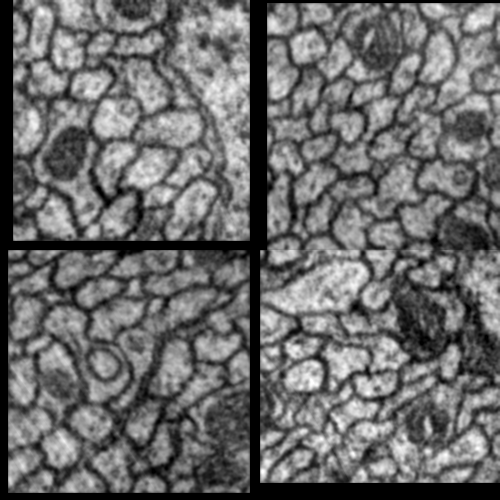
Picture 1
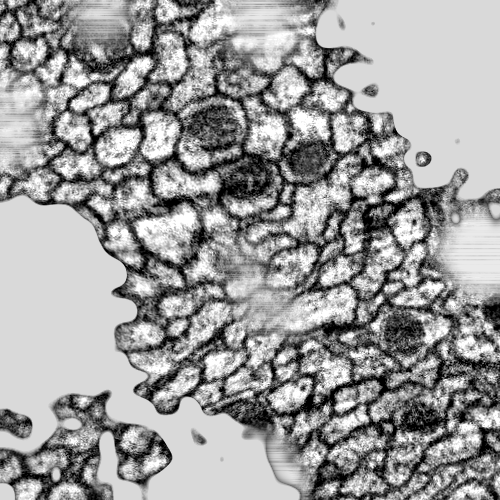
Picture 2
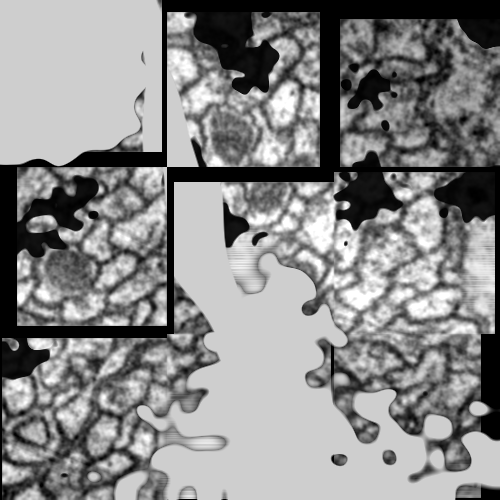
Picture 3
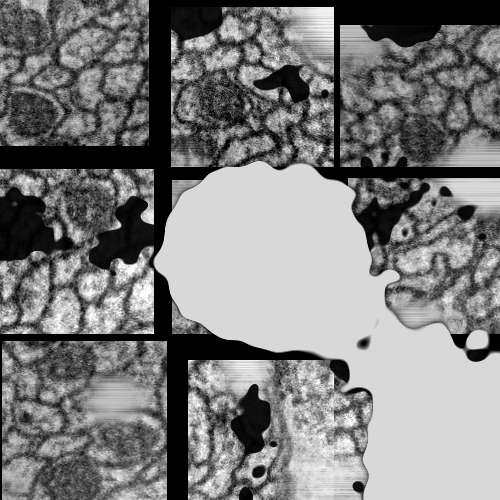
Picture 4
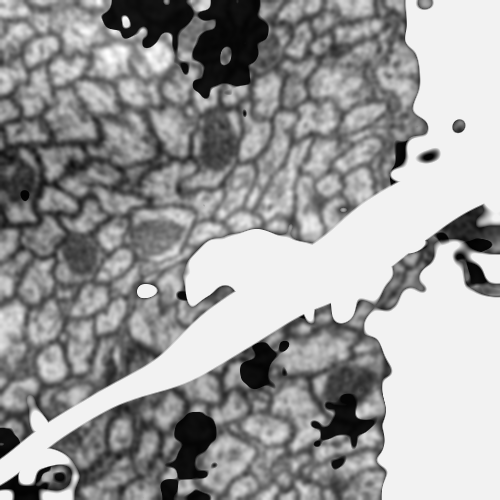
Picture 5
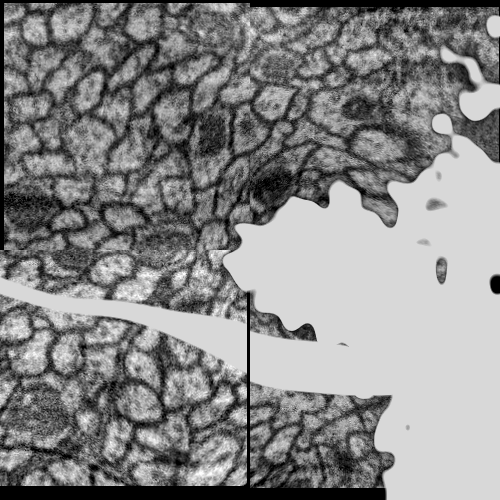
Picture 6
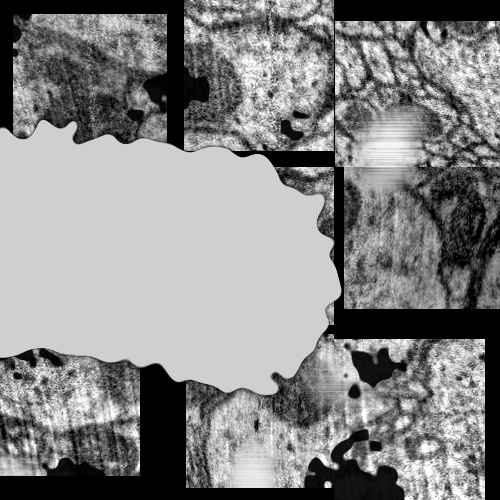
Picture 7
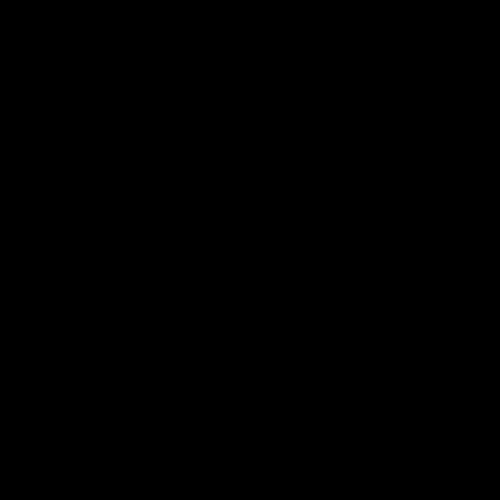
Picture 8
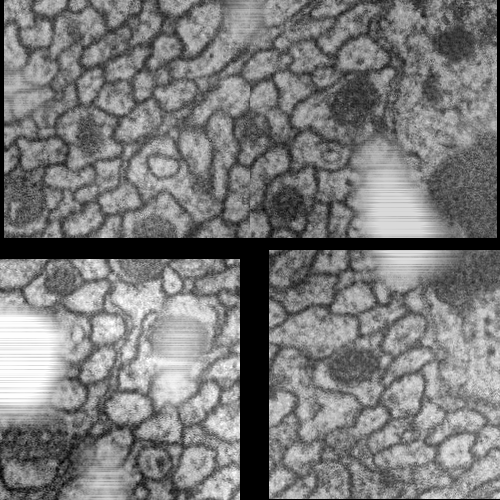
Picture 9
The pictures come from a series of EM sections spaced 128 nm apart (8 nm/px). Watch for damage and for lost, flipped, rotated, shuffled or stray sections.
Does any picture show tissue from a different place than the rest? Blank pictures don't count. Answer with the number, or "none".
7

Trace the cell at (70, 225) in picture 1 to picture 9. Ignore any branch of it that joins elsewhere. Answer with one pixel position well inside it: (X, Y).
(289, 198)

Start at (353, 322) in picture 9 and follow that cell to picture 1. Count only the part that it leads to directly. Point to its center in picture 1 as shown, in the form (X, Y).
(333, 287)

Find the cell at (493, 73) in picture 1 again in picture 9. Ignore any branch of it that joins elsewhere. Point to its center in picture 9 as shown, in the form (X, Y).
(234, 95)

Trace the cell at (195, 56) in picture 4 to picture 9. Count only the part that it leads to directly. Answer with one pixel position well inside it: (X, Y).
(165, 428)

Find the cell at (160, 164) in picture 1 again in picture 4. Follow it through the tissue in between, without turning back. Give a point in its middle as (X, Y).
(214, 376)

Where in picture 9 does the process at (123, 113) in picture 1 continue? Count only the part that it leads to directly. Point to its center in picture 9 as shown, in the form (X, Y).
(308, 149)

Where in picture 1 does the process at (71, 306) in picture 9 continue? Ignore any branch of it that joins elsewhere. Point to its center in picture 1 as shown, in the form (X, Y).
(159, 256)

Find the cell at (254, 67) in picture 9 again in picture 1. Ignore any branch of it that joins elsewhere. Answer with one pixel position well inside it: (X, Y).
(44, 19)

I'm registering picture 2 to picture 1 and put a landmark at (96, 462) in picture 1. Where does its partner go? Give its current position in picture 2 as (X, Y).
(86, 468)

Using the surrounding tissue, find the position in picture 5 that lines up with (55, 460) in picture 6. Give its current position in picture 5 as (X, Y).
(83, 487)

